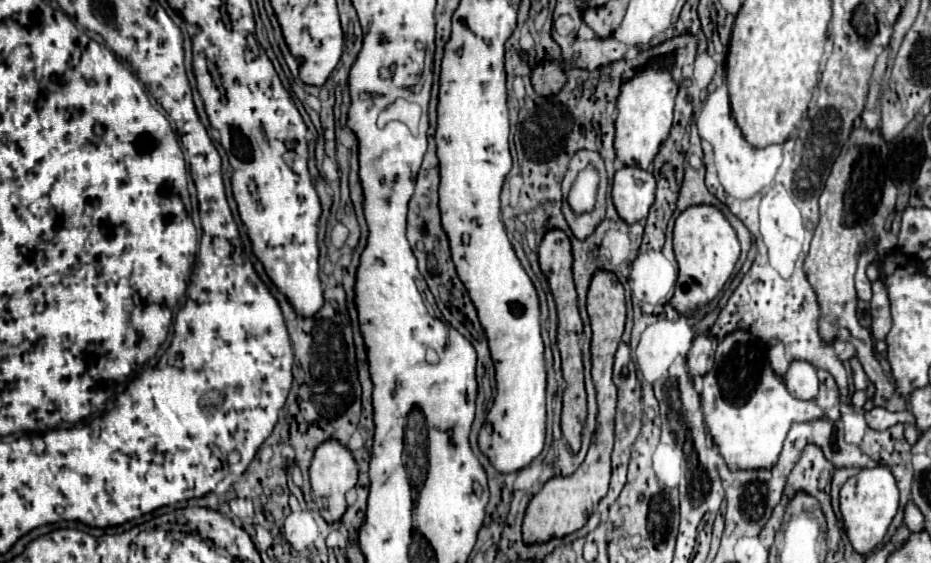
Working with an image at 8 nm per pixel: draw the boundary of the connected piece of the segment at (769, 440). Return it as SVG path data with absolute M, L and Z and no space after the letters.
M734 330L718 342L714 368L704 374L702 410L708 432L730 470L772 468L790 426L822 416L814 400L798 400L786 390L784 380L770 366L768 344L748 330Z

